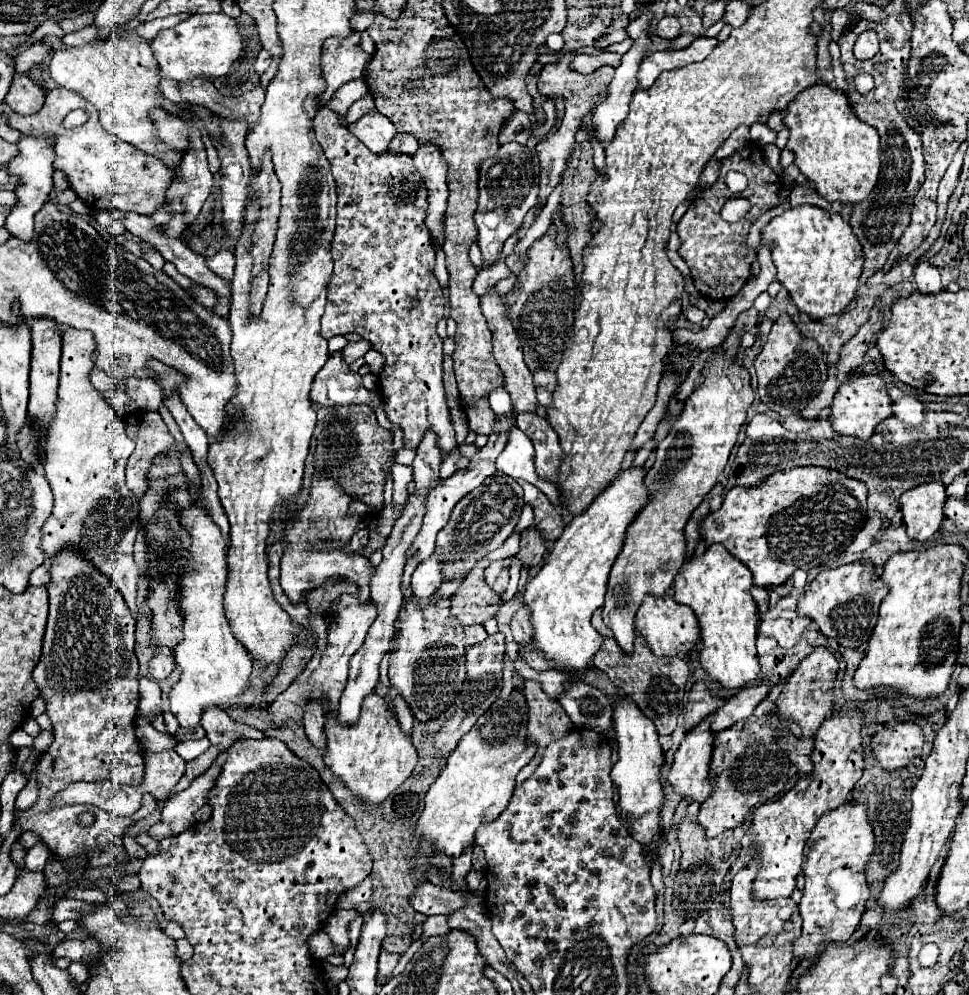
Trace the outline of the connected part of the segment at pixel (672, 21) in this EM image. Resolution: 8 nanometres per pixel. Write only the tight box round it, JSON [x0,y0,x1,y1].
[657,16,681,40]

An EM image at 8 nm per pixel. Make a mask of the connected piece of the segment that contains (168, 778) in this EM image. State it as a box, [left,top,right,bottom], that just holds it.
[137,752,185,800]

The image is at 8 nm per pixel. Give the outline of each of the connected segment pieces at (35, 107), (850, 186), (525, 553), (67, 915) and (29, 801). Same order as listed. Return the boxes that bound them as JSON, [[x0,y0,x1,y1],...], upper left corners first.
[[5,74,45,116],[783,84,881,202],[517,526,545,568],[49,898,89,924],[15,780,37,812]]

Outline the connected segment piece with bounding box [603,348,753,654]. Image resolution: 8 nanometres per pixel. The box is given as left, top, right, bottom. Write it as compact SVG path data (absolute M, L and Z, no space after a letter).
M719 348L719 352L713 352L713 358L705 362L701 376L703 382L693 388L693 394L687 398L681 418L677 418L673 430L655 452L657 460L647 472L645 480L653 494L653 500L629 526L625 546L611 568L603 606L603 622L613 630L615 640L625 654L633 654L633 618L643 598L647 594L663 596L683 566L683 528L691 512L717 484L717 476L723 472L727 458L737 442L737 434L745 422L747 408L753 404L749 370L741 368L733 358L727 358L723 354L723 348Z

